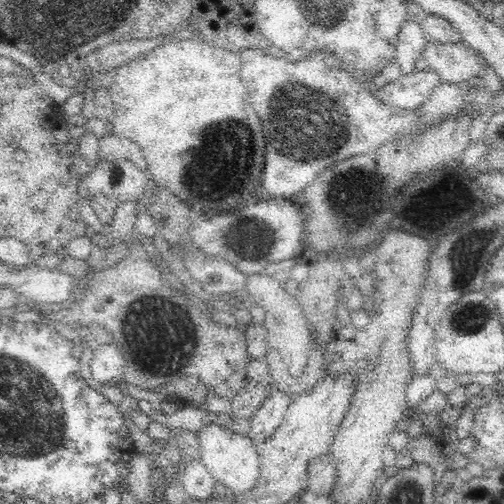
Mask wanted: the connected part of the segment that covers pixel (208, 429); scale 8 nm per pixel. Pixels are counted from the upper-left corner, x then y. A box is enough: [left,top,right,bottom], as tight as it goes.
[197,422,261,492]

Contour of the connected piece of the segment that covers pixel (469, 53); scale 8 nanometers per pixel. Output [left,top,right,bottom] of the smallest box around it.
[421,40,486,83]

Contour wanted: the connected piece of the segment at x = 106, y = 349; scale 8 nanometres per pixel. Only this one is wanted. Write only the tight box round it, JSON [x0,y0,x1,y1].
[90,344,126,384]

